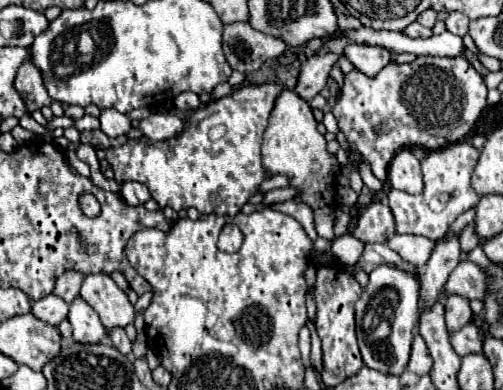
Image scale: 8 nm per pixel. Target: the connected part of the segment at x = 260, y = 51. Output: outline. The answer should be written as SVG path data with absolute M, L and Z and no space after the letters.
M232 23L224 27L224 55L234 71L256 71L264 61L276 59L284 51L284 41L254 31L250 23Z

